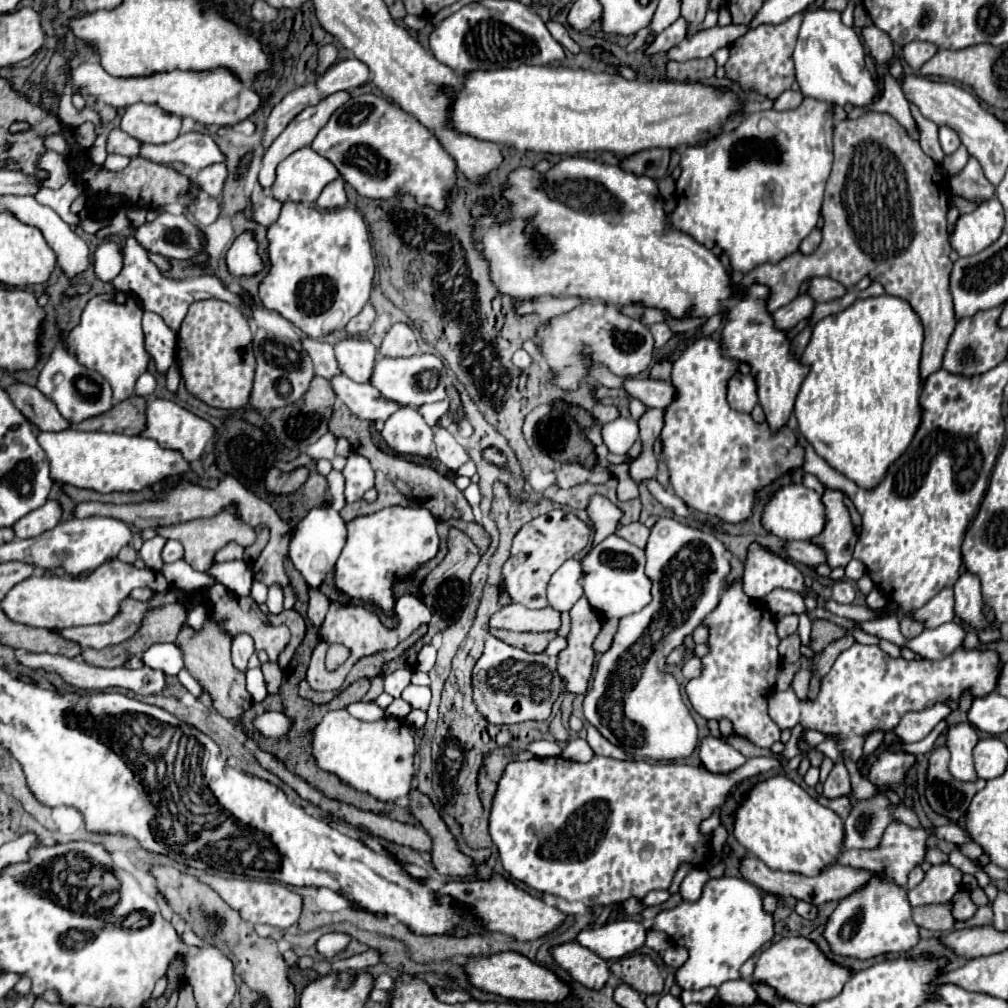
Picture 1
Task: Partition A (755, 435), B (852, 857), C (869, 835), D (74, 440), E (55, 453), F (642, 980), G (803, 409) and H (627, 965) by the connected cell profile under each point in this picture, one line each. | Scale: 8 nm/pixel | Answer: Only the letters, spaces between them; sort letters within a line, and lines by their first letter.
A
B
C
D E
F H
G

